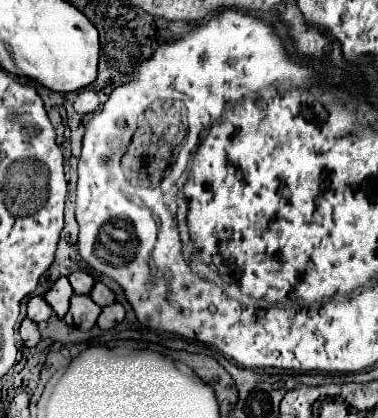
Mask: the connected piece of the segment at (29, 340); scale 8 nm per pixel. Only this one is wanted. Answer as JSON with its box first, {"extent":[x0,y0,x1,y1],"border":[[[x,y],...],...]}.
{"extent":[19,318,41,346],"border":[[[23,318],[21,328],[19,328],[19,334],[21,334],[25,346],[37,346],[39,340],[41,340],[41,334],[39,334],[37,324],[31,322],[31,320],[27,320],[27,318]]]}

